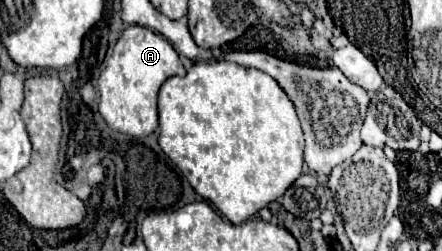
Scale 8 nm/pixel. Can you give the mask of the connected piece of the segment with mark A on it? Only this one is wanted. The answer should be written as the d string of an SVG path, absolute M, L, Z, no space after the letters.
M129 26L117 40L107 68L99 76L99 112L109 128L129 136L149 136L157 130L157 92L161 84L175 76L185 74L185 68L175 48L161 36L143 26Z

